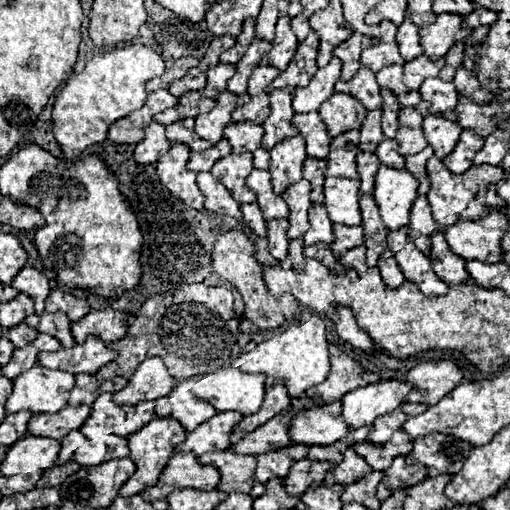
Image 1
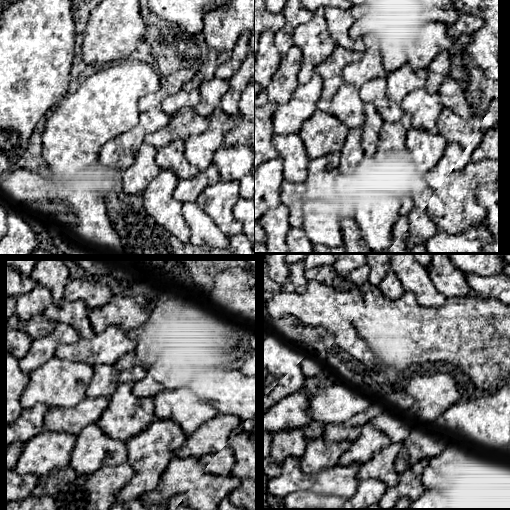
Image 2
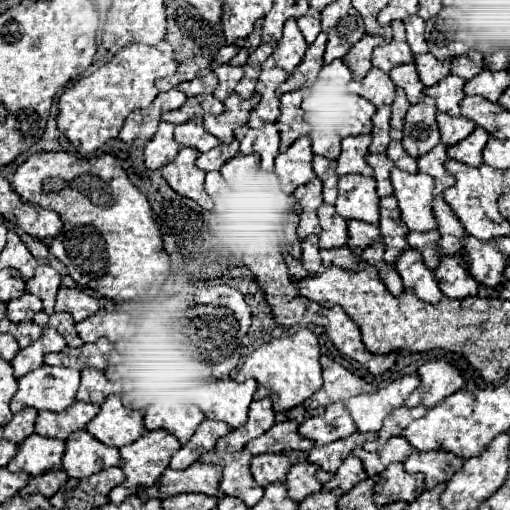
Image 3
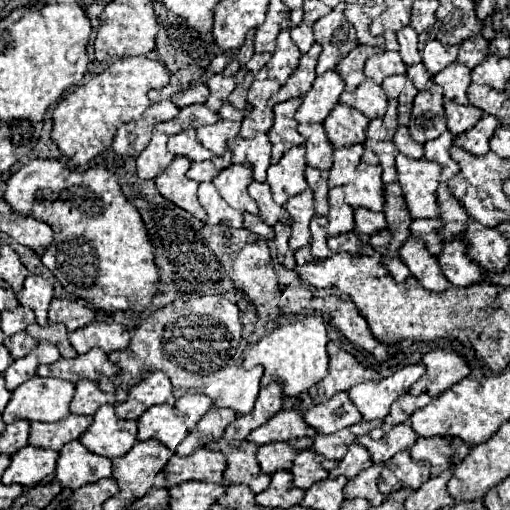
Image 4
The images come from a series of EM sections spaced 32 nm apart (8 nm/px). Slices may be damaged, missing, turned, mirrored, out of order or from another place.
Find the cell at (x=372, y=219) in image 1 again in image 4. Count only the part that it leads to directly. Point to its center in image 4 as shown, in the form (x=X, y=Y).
(x=399, y=220)

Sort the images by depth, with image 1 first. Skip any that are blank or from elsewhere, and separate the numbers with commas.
1, 2, 4, 3

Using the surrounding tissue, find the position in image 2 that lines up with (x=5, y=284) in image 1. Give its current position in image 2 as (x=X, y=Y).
(x=23, y=275)

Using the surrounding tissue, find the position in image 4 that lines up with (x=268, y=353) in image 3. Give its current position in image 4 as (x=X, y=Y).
(x=275, y=341)

